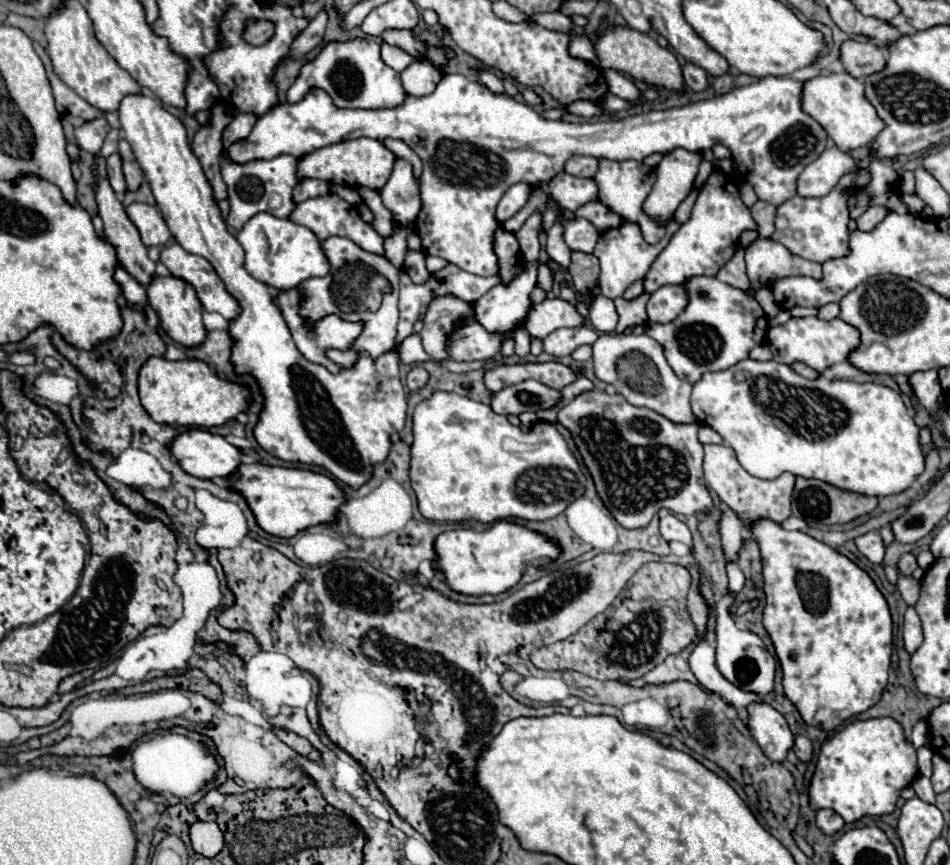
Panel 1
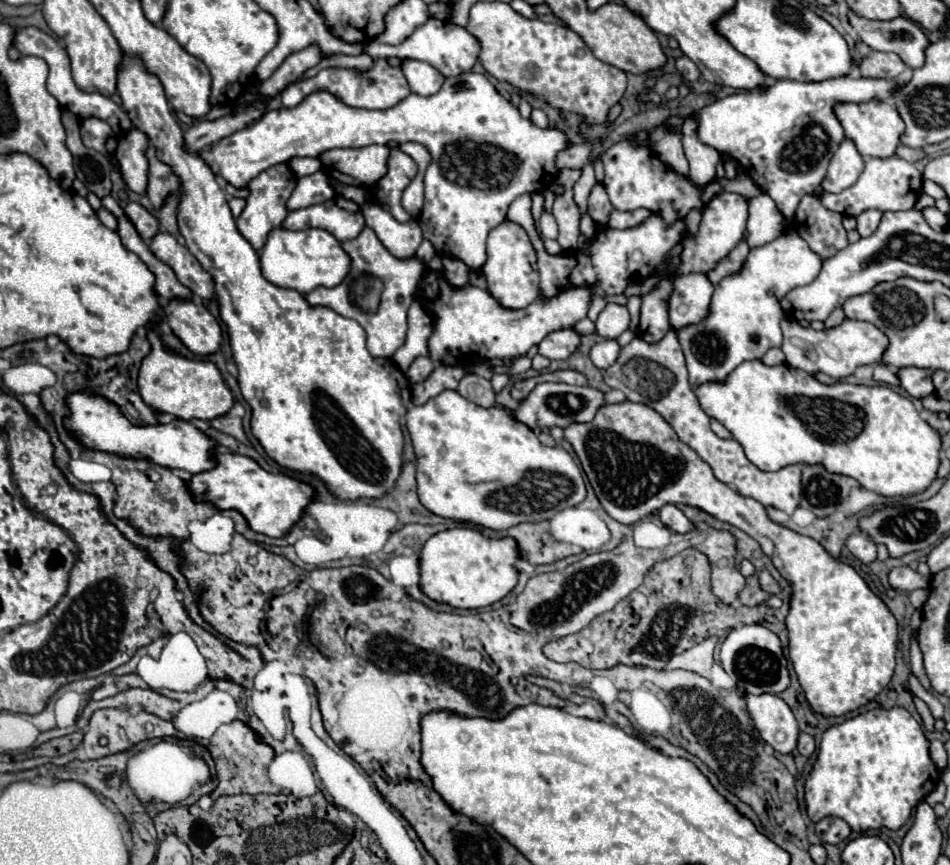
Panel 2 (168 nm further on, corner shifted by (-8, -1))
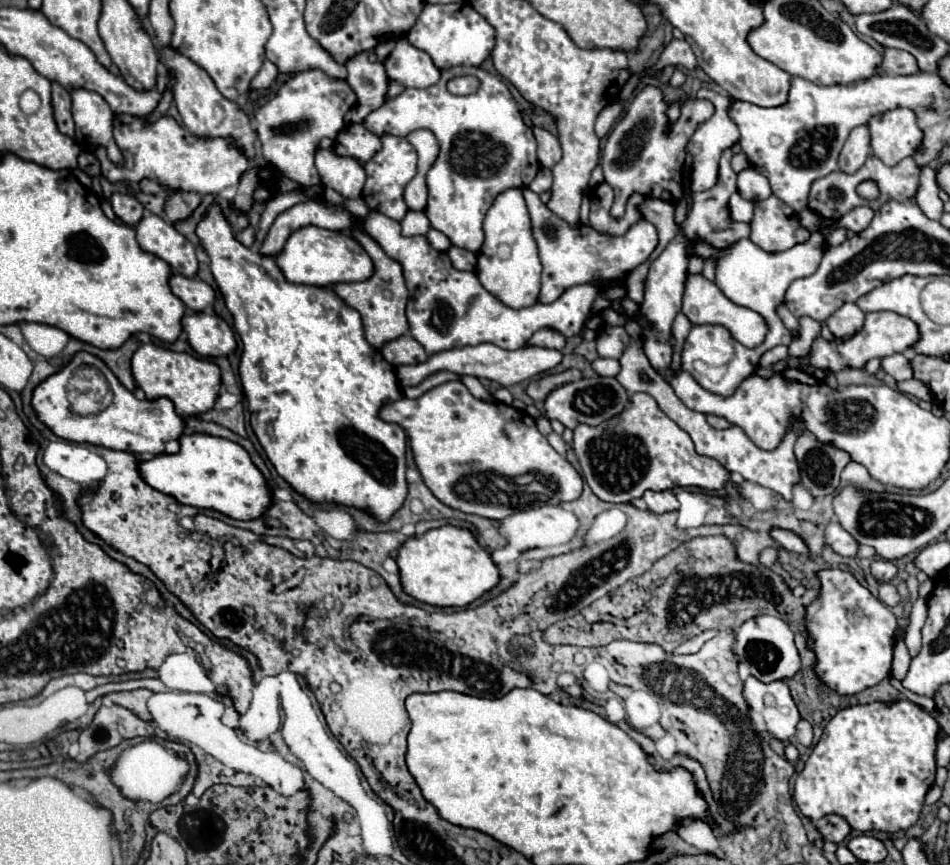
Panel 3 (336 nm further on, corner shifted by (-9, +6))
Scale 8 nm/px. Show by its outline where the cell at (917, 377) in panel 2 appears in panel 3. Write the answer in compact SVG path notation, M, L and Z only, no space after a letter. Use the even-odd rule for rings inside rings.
M893 354L893 356L887 356L881 360L881 368L891 374L895 380L909 380L913 378L913 368L911 368L911 362L907 356L903 354Z

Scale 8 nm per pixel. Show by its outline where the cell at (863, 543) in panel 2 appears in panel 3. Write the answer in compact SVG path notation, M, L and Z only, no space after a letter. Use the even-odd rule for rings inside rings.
M833 520L827 530L825 530L825 538L827 538L827 544L841 556L857 556L857 550L859 550L859 542L837 522Z

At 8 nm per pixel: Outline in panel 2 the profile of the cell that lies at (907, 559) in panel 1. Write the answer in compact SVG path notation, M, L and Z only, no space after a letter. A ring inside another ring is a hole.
M898 567L898 569L892 569L888 573L888 583L892 585L892 589L896 591L914 591L914 589L920 589L920 587L928 587L930 585L930 577L922 577L920 573L912 571L910 567Z

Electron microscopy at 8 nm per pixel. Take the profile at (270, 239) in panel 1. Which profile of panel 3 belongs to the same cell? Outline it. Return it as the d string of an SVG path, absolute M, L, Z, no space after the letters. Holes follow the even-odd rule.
M303 226L295 230L283 250L275 256L279 270L287 282L311 284L311 286L333 286L337 282L361 282L373 274L373 262L365 250L345 232L333 232L317 226Z

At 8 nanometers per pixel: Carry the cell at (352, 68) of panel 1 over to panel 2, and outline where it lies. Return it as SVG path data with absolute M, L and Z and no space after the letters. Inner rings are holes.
M376 59L374 67L370 71L356 71L356 69L322 69L314 77L298 81L282 91L282 105L284 107L296 107L300 105L308 95L316 91L328 91L336 99L340 99L348 107L356 109L390 109L396 103L400 103L406 95L410 95L410 87L406 83L406 77L402 75L400 67L390 67L384 59Z

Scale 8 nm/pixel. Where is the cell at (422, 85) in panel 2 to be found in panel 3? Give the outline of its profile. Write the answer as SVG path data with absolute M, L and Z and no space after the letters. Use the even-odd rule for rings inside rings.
M407 38L397 40L395 50L385 60L385 70L405 88L429 88L439 82L439 68L425 52L409 46Z

